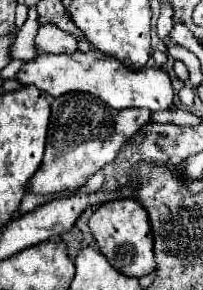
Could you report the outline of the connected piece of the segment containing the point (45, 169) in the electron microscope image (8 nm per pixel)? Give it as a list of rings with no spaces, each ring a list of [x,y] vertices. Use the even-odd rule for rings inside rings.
[[[66,93],[52,101],[52,115],[46,139],[46,151],[40,169],[26,183],[26,191],[34,195],[56,195],[80,191],[88,177],[112,163],[124,143],[142,129],[152,117],[146,109],[122,109],[114,111],[100,99],[86,93]]]

